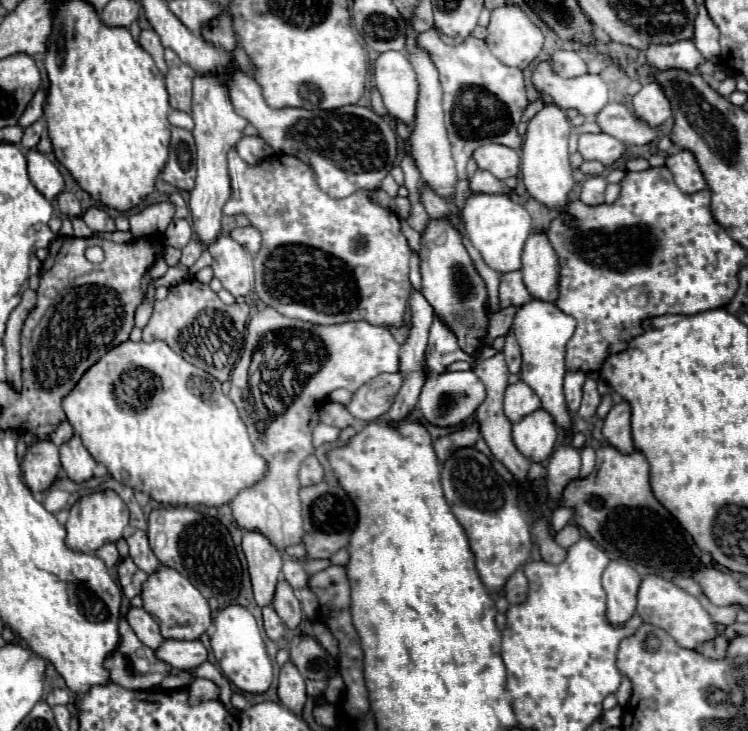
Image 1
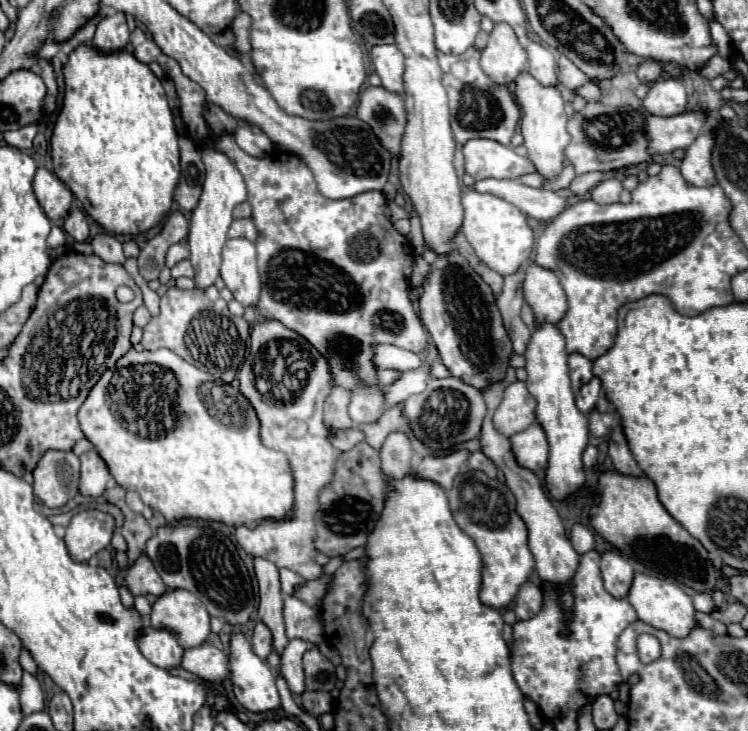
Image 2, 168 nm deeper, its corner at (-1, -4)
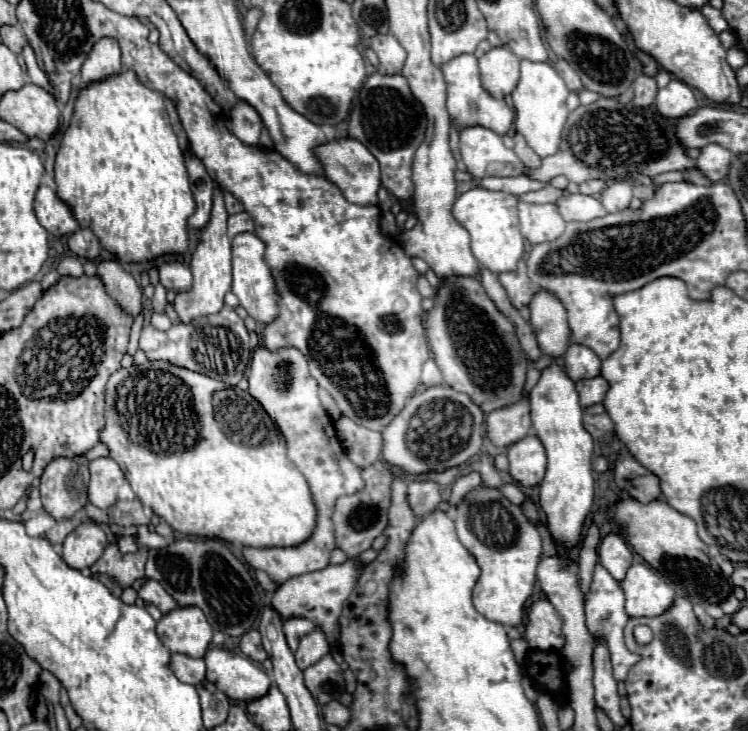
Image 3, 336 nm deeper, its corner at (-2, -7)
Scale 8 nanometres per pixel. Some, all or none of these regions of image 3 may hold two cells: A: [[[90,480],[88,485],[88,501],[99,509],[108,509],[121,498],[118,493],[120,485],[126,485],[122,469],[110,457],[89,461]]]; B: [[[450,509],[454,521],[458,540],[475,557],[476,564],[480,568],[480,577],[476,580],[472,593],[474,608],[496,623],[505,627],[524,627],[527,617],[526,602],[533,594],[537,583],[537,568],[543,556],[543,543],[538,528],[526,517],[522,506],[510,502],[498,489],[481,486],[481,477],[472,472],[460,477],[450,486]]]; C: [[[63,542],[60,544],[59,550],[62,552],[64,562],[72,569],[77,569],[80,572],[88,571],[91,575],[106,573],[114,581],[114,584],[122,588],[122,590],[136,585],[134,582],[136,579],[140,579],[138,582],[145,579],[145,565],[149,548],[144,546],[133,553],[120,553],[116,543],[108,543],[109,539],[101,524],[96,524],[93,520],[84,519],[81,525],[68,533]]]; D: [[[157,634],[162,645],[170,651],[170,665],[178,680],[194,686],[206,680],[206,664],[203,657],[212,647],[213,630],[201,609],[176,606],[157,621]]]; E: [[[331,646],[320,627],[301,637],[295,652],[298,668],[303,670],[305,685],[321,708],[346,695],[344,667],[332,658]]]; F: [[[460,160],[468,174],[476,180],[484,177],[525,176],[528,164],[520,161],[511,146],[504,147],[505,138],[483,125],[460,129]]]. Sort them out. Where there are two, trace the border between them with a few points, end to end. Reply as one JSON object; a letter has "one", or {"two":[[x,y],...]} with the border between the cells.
{"A":"one","B":{"two":[[480,486],[476,486],[453,510]]},"C":{"two":[[108,543],[101,555],[88,570]]},"D":{"two":[[171,654],[177,652],[202,658]]},"E":{"two":[[329,653],[324,654],[315,662],[302,669]]},"F":"one"}

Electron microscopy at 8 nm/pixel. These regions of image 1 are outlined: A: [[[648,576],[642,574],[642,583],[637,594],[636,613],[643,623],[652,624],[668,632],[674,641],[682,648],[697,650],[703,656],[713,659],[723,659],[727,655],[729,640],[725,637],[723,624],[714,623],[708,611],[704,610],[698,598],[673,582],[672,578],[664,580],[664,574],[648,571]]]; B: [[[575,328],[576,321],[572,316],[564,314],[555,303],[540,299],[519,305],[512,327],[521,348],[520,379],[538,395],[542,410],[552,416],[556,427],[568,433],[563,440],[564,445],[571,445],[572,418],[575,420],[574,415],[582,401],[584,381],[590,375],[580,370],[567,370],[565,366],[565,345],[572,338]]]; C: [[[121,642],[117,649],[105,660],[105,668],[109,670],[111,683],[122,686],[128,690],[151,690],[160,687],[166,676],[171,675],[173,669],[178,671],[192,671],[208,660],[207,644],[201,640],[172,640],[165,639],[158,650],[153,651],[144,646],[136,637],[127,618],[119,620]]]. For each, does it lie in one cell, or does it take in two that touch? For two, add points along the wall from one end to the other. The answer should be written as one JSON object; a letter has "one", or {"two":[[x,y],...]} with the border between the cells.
{"A":{"two":[[716,623],[716,632],[713,638],[705,641],[696,649]]},"B":{"two":[[567,370],[563,376],[563,391],[566,405],[574,414]]},"C":{"two":[[155,651],[154,653],[172,669]]}}

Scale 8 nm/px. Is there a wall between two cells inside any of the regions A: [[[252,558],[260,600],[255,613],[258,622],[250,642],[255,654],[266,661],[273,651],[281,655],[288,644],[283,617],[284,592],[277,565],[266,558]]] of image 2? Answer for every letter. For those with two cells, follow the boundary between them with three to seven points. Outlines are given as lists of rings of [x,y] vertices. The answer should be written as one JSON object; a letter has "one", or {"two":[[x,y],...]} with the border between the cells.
{"A":{"two":[[258,620],[261,620],[269,628],[272,634],[274,650]]}}

